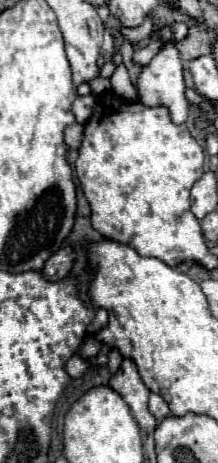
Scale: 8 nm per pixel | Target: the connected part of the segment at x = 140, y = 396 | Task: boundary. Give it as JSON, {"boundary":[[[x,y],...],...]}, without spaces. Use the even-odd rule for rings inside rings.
{"boundary":[[[123,360],[119,372],[109,380],[109,386],[119,392],[123,396],[123,400],[129,404],[135,420],[139,422],[141,434],[147,436],[155,430],[157,420],[155,416],[149,412],[147,408],[147,400],[149,400],[149,390],[143,384],[135,364],[131,360]]]}

